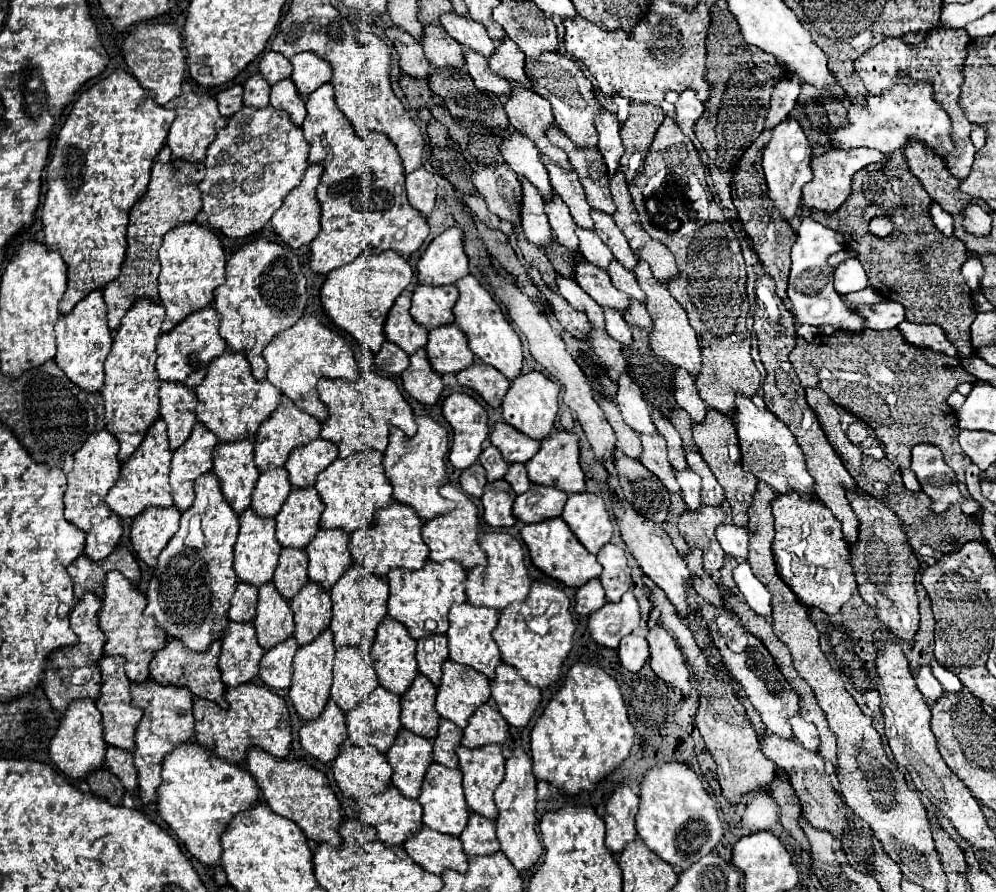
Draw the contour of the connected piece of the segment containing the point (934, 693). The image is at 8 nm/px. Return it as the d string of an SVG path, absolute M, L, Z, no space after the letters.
M922 665L914 671L914 679L916 679L916 685L920 689L920 693L924 695L926 703L934 703L938 697L942 697L942 685L938 683L938 679L932 675L932 669L930 665Z

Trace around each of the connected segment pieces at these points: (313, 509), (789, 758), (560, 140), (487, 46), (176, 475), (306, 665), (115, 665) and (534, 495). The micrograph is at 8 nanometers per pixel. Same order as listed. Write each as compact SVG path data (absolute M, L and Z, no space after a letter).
M314 487L292 489L292 493L284 501L280 513L276 515L276 539L280 541L282 547L304 549L314 539L314 535L320 531L320 527L318 527L320 515L322 515L322 501Z
M770 731L760 739L760 749L768 759L772 759L790 777L790 785L794 787L802 803L802 815L810 821L810 825L814 825L816 829L830 831L834 837L842 837L842 829L846 823L846 805L840 799L836 775L826 773L826 765L822 757L804 749L796 739L784 739Z
M556 125L550 129L548 139L566 151L572 167L578 171L578 179L584 187L586 201L594 209L612 215L616 207L612 203L612 195L608 189L608 171L606 171L606 163L602 161L600 151L596 147L578 149L578 145L574 145L574 141L570 141L566 133L562 133L562 129L558 129Z
M452 11L452 13L442 13L440 25L460 45L470 47L470 49L482 53L484 57L490 57L494 53L494 41L488 37L486 29L478 21L466 17L466 15L458 15L458 13Z
M202 423L194 425L186 443L174 451L170 467L170 485L174 507L184 513L194 503L194 481L212 471L212 449L218 439Z
M326 629L318 639L314 639L310 645L304 645L296 651L294 657L294 675L290 685L290 701L300 717L300 721L314 721L322 709L326 707L330 699L330 687L332 687L332 659L334 659L334 643L332 643L332 631Z
M102 657L98 663L102 671L102 689L100 689L100 699L96 701L98 711L102 713L102 725L104 725L104 741L112 747L134 751L134 733L138 727L138 721L142 717L142 709L132 705L130 697L130 681L124 675L124 659L122 657Z
M530 485L530 489L526 493L516 497L512 515L526 525L554 519L554 517L562 515L566 497L568 495L564 491L558 491L554 487Z

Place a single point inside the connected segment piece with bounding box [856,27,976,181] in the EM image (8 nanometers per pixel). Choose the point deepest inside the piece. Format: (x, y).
(938, 59)

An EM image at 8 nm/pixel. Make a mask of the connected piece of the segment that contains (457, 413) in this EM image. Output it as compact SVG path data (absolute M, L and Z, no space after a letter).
M452 393L450 397L446 397L444 405L442 405L442 413L444 419L450 423L452 427L452 465L456 469L468 469L470 465L474 465L482 453L482 443L488 437L488 415L484 411L484 407L470 395L466 393Z

